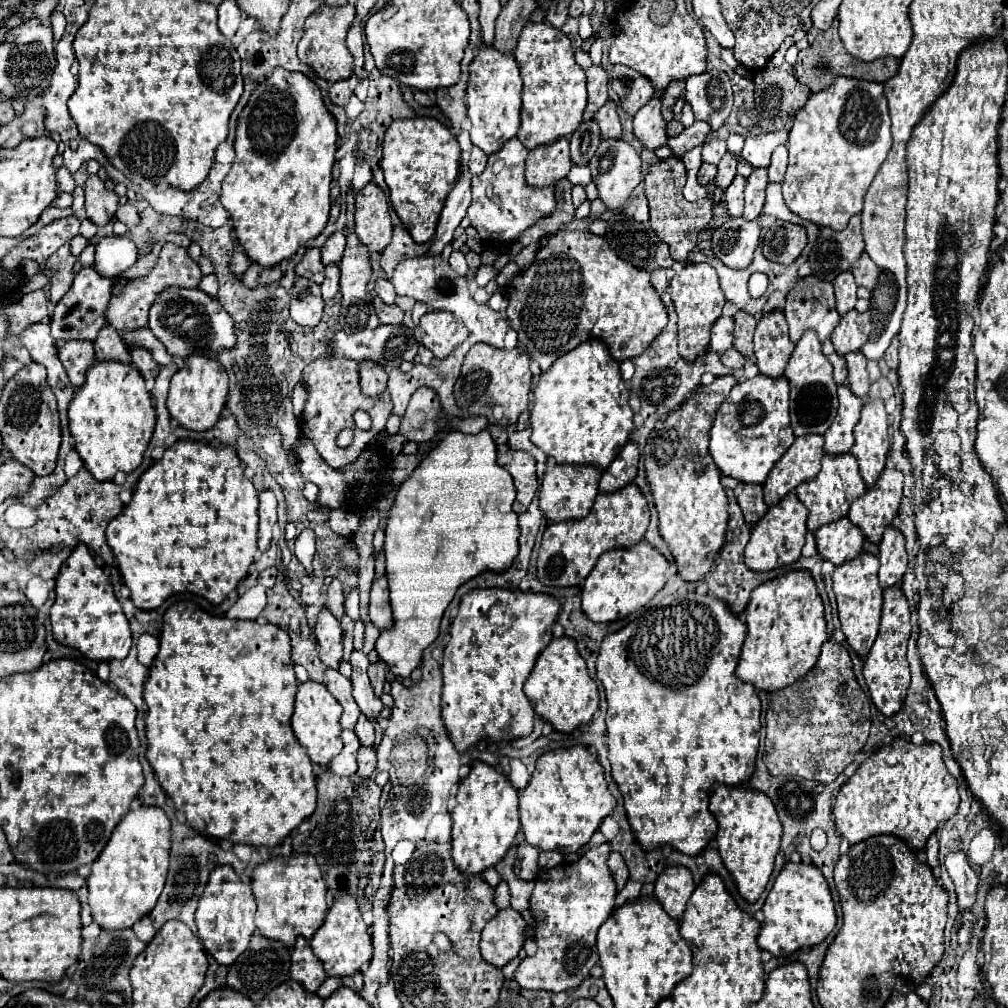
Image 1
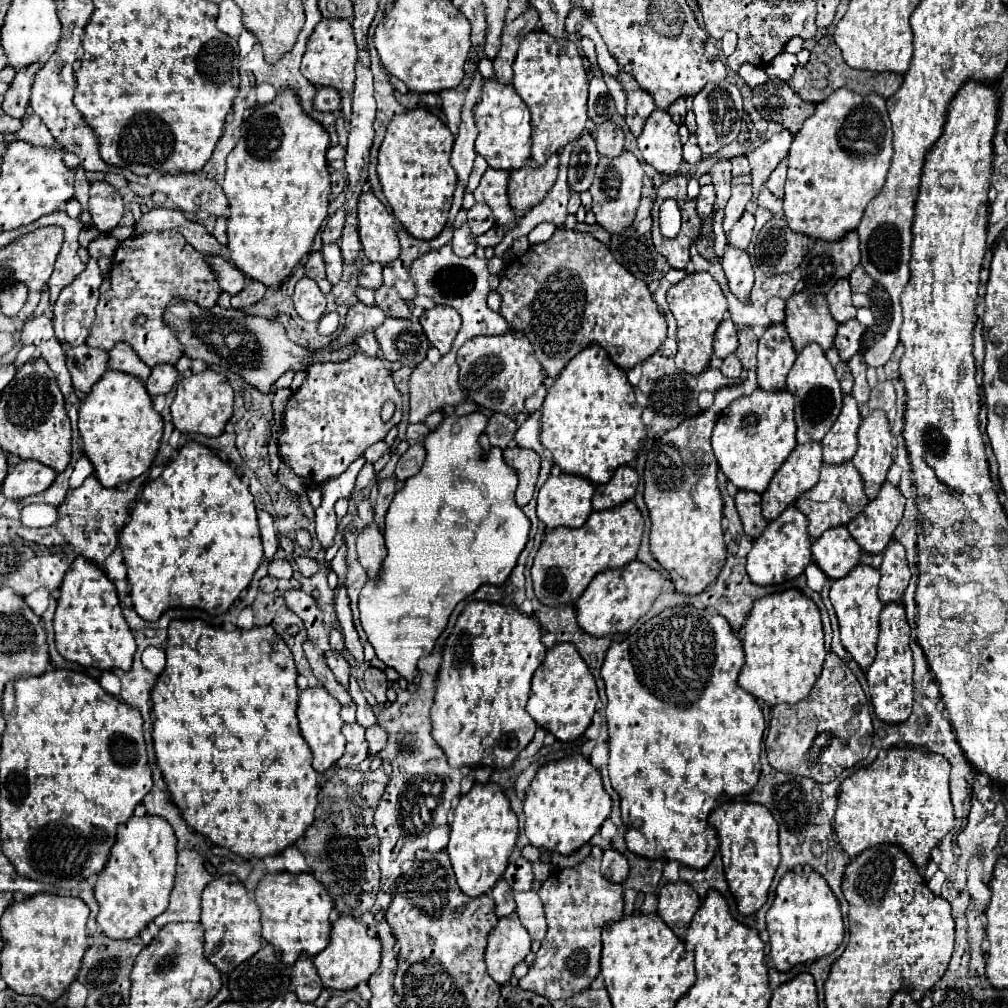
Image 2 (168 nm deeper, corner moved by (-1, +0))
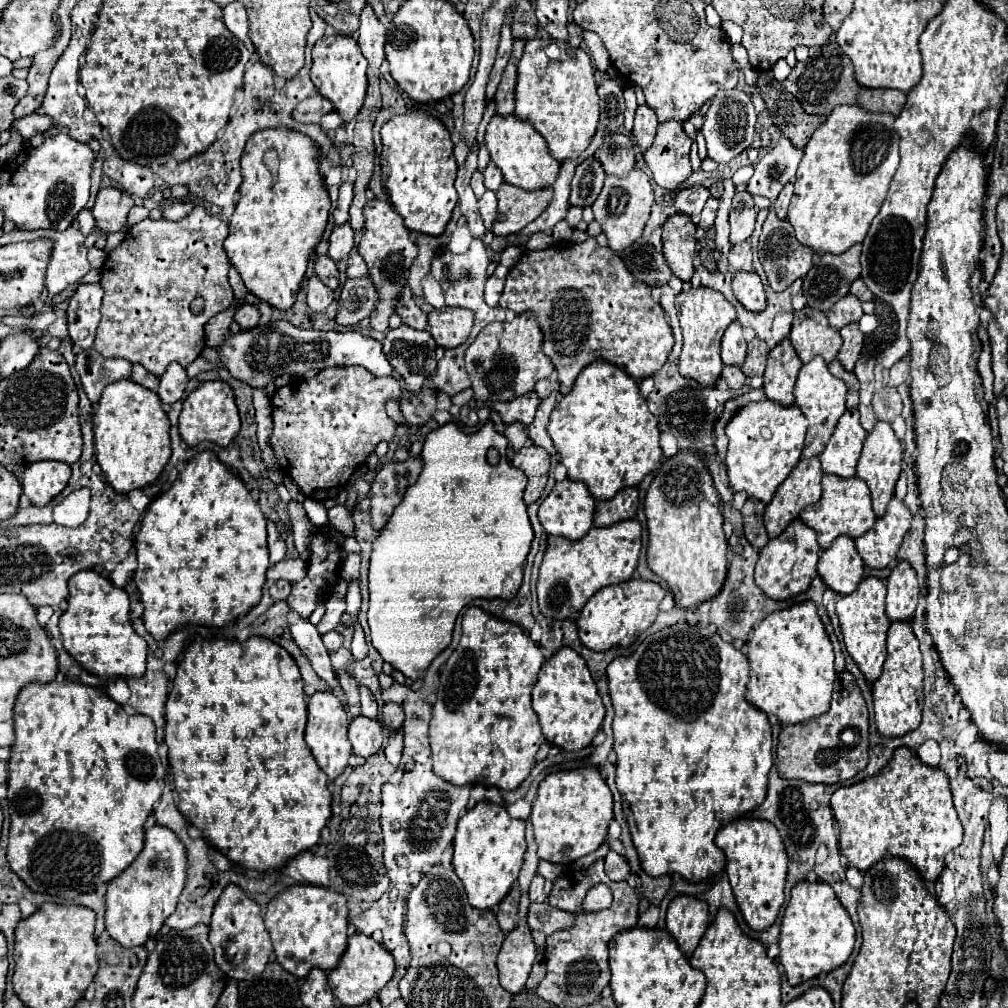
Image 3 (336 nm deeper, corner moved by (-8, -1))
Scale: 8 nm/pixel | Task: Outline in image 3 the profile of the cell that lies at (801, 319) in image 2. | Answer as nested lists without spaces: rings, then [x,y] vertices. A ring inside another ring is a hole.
[[[809,306],[793,314],[795,320],[789,340],[797,350],[799,358],[803,360],[803,364],[811,362],[815,356],[821,356],[827,364],[835,360],[841,348],[841,336],[837,330],[829,326],[827,316]]]

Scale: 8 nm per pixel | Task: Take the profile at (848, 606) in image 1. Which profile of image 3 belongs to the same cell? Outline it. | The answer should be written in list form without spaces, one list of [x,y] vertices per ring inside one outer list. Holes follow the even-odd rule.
[[[879,578],[861,580],[859,588],[853,594],[841,596],[837,600],[837,618],[841,624],[841,632],[849,656],[859,666],[867,682],[875,682],[881,676],[881,668],[887,656],[885,636],[891,624],[885,616],[885,582]]]

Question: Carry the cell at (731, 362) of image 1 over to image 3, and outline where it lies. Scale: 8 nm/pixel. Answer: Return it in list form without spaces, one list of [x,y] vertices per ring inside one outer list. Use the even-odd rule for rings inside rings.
[[[723,366],[721,376],[725,378],[725,382],[731,390],[739,390],[745,384],[745,374],[739,366]]]

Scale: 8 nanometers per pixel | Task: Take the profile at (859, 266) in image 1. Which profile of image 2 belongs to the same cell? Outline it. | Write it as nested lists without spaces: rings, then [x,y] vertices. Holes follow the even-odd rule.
[[[856,267],[852,273],[850,273],[850,285],[852,285],[852,291],[854,293],[868,293],[868,289],[872,287],[872,277],[864,271],[864,267]]]

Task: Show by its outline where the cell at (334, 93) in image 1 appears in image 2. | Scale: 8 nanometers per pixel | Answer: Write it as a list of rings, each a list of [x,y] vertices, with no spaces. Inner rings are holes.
[[[318,87],[318,93],[314,97],[314,107],[318,111],[336,111],[340,109],[340,93],[336,89],[330,89],[330,87]]]

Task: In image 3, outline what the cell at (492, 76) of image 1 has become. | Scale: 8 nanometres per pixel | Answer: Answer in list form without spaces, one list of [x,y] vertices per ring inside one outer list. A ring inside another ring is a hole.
[[[493,116],[487,134],[485,134],[485,146],[491,154],[491,160],[499,166],[503,174],[503,182],[513,184],[521,190],[535,192],[535,190],[545,190],[551,188],[553,182],[559,176],[559,162],[549,154],[545,138],[535,132],[527,122],[517,120],[515,116]]]

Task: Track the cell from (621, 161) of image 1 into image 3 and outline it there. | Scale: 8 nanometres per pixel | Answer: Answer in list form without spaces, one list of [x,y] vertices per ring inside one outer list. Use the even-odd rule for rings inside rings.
[[[633,168],[627,178],[617,178],[617,176],[605,178],[605,186],[591,208],[595,212],[595,220],[603,228],[603,234],[607,236],[607,246],[615,254],[629,248],[637,238],[641,238],[645,222],[651,214],[653,202],[655,200],[653,200],[653,188],[651,188],[649,176],[639,168]]]

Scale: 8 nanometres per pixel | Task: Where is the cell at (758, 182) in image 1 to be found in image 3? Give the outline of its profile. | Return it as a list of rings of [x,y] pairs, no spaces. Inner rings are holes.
[[[749,240],[743,242],[743,244],[735,244],[731,246],[729,254],[729,268],[731,272],[751,272],[753,270],[753,264],[751,264],[751,244]]]

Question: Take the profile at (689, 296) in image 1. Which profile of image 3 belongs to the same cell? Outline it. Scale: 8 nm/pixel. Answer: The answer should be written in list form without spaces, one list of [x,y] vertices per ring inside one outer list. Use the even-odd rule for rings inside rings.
[[[705,286],[683,290],[677,296],[675,306],[679,310],[679,324],[683,330],[683,350],[679,356],[679,372],[681,376],[693,378],[703,386],[713,386],[723,368],[723,362],[719,356],[721,336],[725,328],[735,320],[735,308],[731,308],[731,304],[727,304],[727,300],[719,292]]]

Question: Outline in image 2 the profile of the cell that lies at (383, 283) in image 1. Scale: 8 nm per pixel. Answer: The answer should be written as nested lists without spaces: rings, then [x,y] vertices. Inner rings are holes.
[[[370,263],[370,265],[366,265],[364,269],[362,269],[362,273],[360,273],[360,285],[362,287],[366,287],[366,289],[380,289],[380,285],[384,283],[382,281],[382,265],[380,263]]]

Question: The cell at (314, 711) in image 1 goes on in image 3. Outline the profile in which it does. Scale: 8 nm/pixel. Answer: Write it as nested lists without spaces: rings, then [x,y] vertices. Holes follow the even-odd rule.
[[[315,692],[309,698],[309,720],[307,720],[307,730],[305,730],[305,742],[311,748],[319,768],[329,776],[329,780],[335,780],[349,766],[351,742],[347,738],[347,728],[349,728],[347,712],[335,694]]]

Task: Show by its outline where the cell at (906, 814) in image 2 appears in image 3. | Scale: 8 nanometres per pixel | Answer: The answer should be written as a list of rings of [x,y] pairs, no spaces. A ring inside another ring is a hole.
[[[907,746],[897,748],[877,776],[841,786],[831,796],[831,810],[841,828],[839,850],[847,858],[847,866],[861,872],[881,858],[895,856],[915,866],[923,880],[937,882],[945,868],[945,854],[955,850],[963,836],[947,774],[923,764]]]

